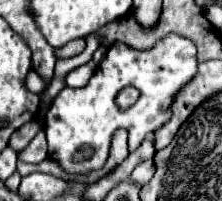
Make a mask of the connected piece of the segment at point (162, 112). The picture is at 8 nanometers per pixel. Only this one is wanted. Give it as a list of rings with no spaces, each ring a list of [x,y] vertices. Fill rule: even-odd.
[[[179,35],[165,37],[151,51],[137,51],[125,43],[113,43],[85,87],[65,87],[53,99],[45,121],[49,157],[55,159],[67,173],[87,173],[99,169],[107,161],[111,135],[119,127],[125,127],[129,131],[129,149],[135,149],[135,145],[139,145],[149,133],[159,129],[159,125],[171,117],[171,97],[175,97],[175,93],[197,73],[195,53],[195,45]],[[127,85],[139,89],[141,97],[127,111],[121,111],[115,105],[115,95]],[[83,145],[91,149],[91,155],[89,159],[75,161],[73,155]]]

